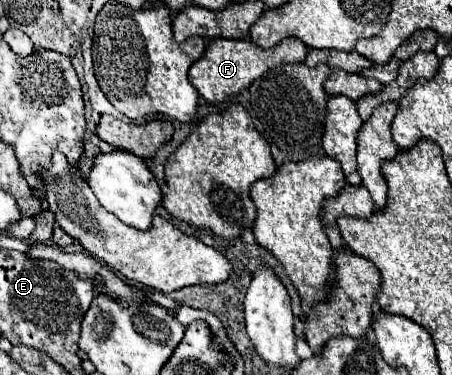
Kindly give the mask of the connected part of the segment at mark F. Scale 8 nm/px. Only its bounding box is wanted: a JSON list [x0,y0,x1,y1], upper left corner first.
[189,38,307,104]

